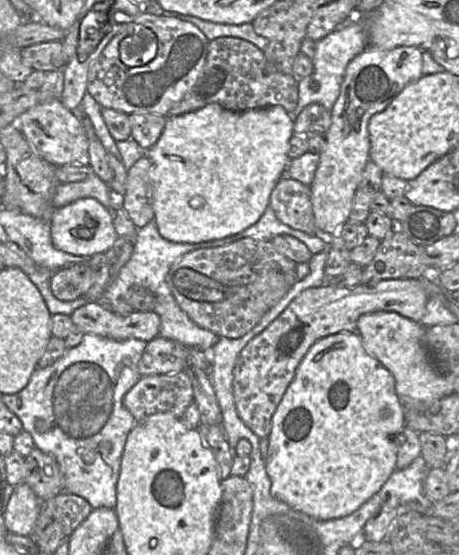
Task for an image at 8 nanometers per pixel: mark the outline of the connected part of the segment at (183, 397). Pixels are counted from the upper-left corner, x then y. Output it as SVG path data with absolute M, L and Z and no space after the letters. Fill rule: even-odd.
M183 371L141 376L123 398L124 407L137 423L157 413L169 413L180 419L193 402L192 384Z

